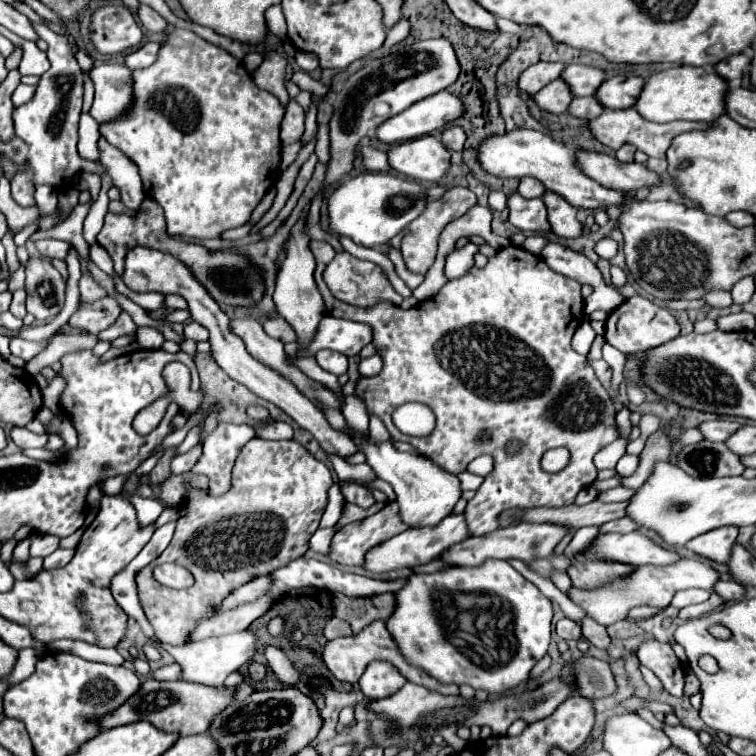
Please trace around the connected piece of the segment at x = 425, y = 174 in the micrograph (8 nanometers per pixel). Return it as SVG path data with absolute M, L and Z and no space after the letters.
M433 135L393 145L387 157L397 173L423 183L439 181L451 167L449 151Z

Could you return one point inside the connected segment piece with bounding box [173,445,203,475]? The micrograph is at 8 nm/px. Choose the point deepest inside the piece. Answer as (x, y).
(186, 462)

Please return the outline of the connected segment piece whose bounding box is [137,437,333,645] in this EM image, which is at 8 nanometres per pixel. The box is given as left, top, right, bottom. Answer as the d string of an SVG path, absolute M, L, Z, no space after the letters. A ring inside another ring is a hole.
M253 437L235 461L231 489L225 495L209 497L205 491L191 489L185 497L189 513L177 521L171 543L155 561L151 561L137 573L139 601L147 613L149 623L155 629L157 639L167 645L185 645L197 625L211 619L215 611L213 607L219 605L231 591L257 577L269 575L289 561L305 555L305 551L309 549L309 539L317 531L319 519L327 507L327 491L331 485L333 477L327 465L309 455L309 451L297 441L267 441ZM167 561L187 567L195 575L195 585L179 591L157 583L153 579L153 569Z

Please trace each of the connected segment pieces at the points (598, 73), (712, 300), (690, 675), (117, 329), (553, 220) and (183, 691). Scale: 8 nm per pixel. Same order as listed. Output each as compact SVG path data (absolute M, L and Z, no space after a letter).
M567 65L561 77L571 85L575 97L585 97L597 93L601 83L607 79L607 73L591 65Z
M709 293L705 297L705 303L711 307L717 307L717 309L725 309L733 303L733 299L731 299L731 293Z
M692 671L685 674L684 695L691 697L700 691L700 682Z
M123 311L109 329L105 329L105 331L99 333L99 339L101 339L101 341L113 341L113 339L117 339L117 337L121 337L121 335L135 333L135 331L137 331L137 325L135 325L133 319L129 317L129 313Z
M545 191L541 199L547 207L551 229L559 237L575 239L575 237L581 235L581 223L577 219L577 209L571 209L571 205L567 201L563 201L563 197L559 197L551 191Z
M147 679L139 693L131 697L125 705L121 705L111 717L103 719L103 727L115 727L115 725L127 725L131 721L151 721L157 729L163 731L177 731L181 735L195 735L205 733L215 719L231 701L235 699L235 687L209 687L209 685L197 685L191 681L157 681Z

